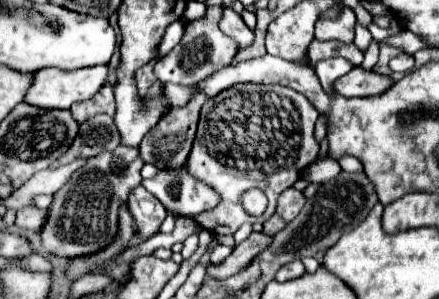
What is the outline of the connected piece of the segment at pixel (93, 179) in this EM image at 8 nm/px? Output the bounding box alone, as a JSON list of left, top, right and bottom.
[42,147,144,257]

